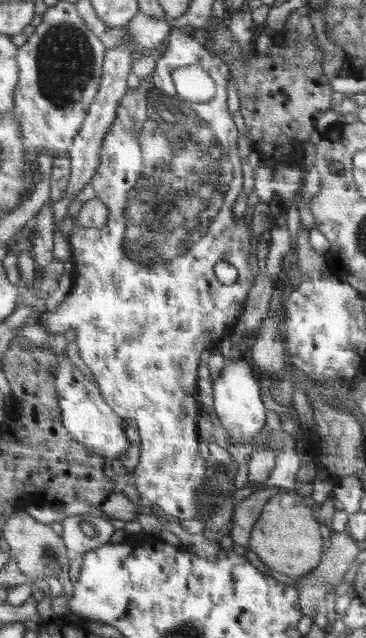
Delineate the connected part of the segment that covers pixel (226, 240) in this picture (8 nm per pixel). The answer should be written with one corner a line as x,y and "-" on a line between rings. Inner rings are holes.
174,28
168,42
170,48
156,66
156,72
144,78
138,90
130,90
122,98
118,120
110,126
108,138
104,140
102,166
70,208
74,226
68,240
72,244
74,290
56,314
50,316
48,328
50,334
76,330
80,358
92,372
104,400
116,414
140,430
142,460
134,472
134,480
142,500
168,518
198,520
202,514
200,502
206,496
210,478
214,474
228,476
232,472
228,464
216,464
200,456
200,356
204,350
210,350
210,346
222,342
224,336
230,336
238,320
240,304
246,304
256,278
250,272
250,230
244,226
244,218
240,222
234,220
232,210
244,184
242,160
238,156
240,132
228,110
228,82
232,70
220,56
212,54
206,44
196,42
194,36
186,34
182,28
-
186,66
202,66
210,72
218,86
216,98
196,104
180,96
174,72
-
88,200
102,200
108,206
110,220
106,226
78,226
78,214
-
218,262
228,262
238,270
238,280
234,284
226,286
216,278
214,266

